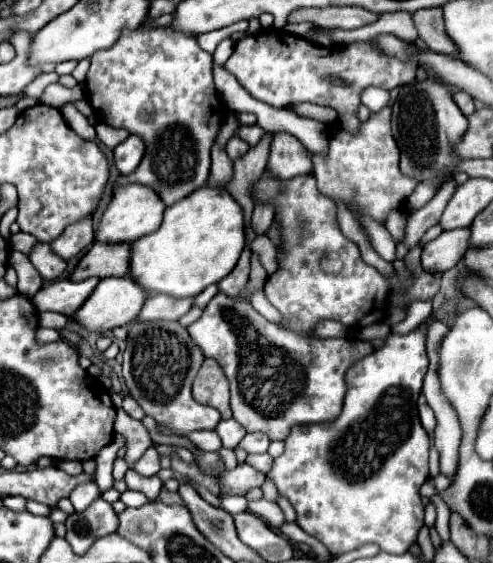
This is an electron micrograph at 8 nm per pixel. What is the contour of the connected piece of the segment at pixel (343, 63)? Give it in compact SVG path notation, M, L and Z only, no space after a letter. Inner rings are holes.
M278 28L256 32L236 42L234 54L226 60L224 68L238 78L238 82L250 92L250 96L274 108L286 108L290 104L300 102L332 106L340 112L342 126L350 134L356 134L360 128L356 112L360 106L360 92L364 88L380 86L392 90L396 86L410 84L416 78L414 60L404 62L390 56L382 56L374 48L370 48L368 42L352 42L346 46L324 48ZM330 74L338 76L344 84L330 84Z

